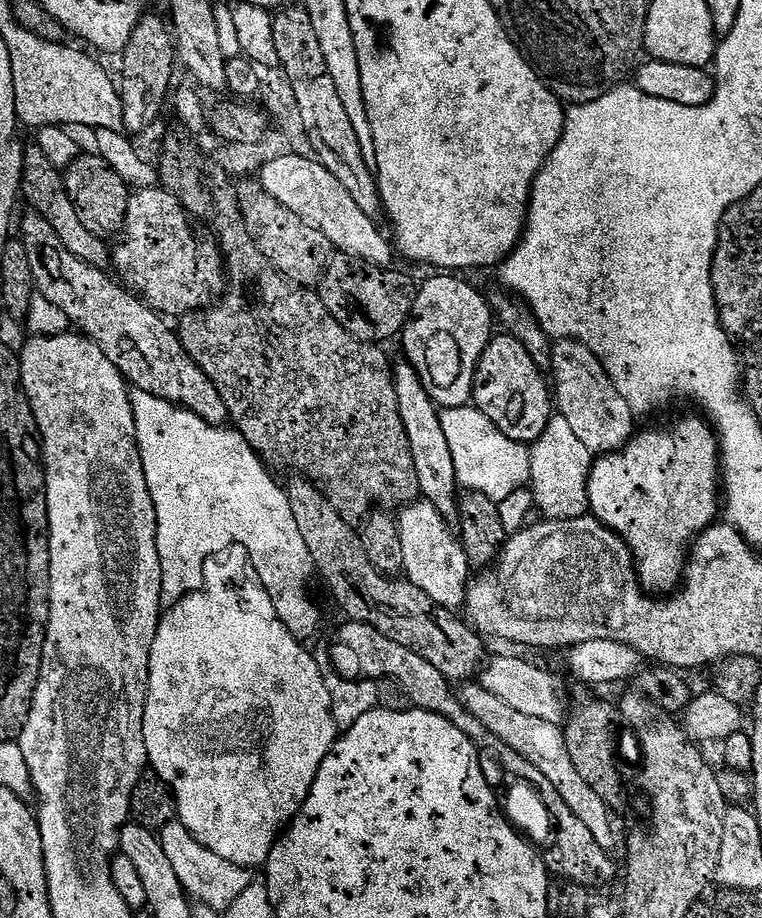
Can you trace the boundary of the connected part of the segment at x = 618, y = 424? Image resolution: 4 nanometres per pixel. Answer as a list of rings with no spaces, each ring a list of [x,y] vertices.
[[[560,342],[555,347],[556,353],[552,356],[552,380],[550,379],[551,387],[554,389],[555,411],[566,418],[567,424],[574,429],[575,436],[582,441],[582,446],[586,446],[586,450],[592,452],[593,457],[599,458],[608,455],[609,452],[619,452],[634,435],[634,414],[626,406],[612,381],[605,376],[604,367],[594,355],[575,342]]]

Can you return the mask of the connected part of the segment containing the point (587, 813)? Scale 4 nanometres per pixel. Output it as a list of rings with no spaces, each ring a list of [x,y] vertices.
[[[468,686],[462,703],[472,715],[477,716],[490,732],[493,732],[504,745],[525,756],[544,777],[554,786],[556,793],[563,798],[570,811],[586,826],[590,834],[601,846],[608,846],[612,840],[612,820],[608,817],[610,805],[586,785],[584,779],[574,770],[569,752],[569,741],[561,729],[550,722],[542,722],[542,718],[530,718],[528,714],[518,714],[518,710],[510,710],[506,702],[494,698],[482,687]]]

